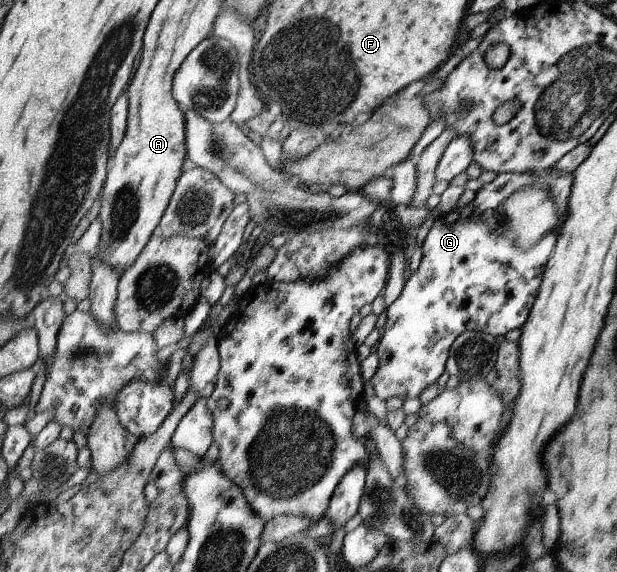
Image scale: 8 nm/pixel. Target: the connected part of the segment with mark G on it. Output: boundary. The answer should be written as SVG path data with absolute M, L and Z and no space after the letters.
M549 169L544 174L537 172L533 174L529 174L529 172L516 173L511 171L498 174L491 182L484 184L476 192L475 198L467 206L461 208L455 207L449 212L438 214L425 241L422 243L422 258L419 268L405 283L401 296L386 308L381 317L381 337L373 349L379 355L379 364L377 372L375 372L369 381L374 394L379 396L381 400L386 401L387 398L391 398L392 396L397 396L403 400L418 398L425 388L431 386L441 376L441 370L446 370L445 356L449 354L449 349L453 342L455 342L455 339L465 331L487 333L497 338L497 336L505 336L513 328L524 326L533 304L535 304L536 296L539 294L544 272L547 270L548 260L555 250L558 230L561 228L561 224L563 224L563 219L568 215L568 200L572 191L574 176L573 173L559 176L555 174L555 169Z

